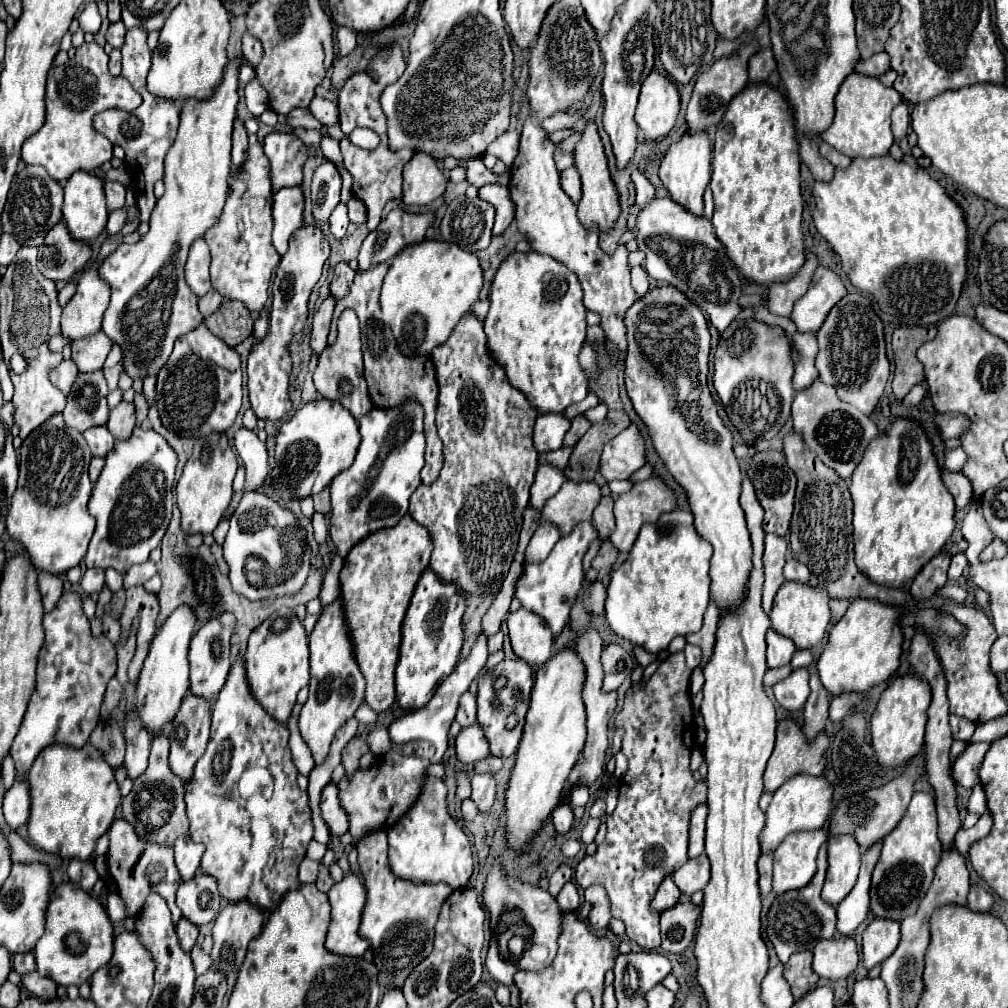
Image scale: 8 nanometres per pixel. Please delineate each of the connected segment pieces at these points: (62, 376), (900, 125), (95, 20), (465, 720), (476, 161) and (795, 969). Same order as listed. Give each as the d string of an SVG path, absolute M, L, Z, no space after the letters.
M71 358L63 360L59 366L55 366L51 372L49 372L49 380L53 382L53 386L57 386L63 394L69 394L71 392L71 386L77 378L79 370L75 366L75 362Z
M901 102L895 110L893 110L893 136L895 136L895 142L899 144L905 136L907 136L907 128L909 128L909 106L907 102Z
M95 2L87 4L85 10L79 14L77 20L79 20L83 32L95 34L95 32L101 28L101 16L99 16L99 12L97 12L97 4L95 4Z
M465 692L459 700L459 708L457 708L457 716L455 720L465 728L477 722L477 706L475 706L475 696L471 692Z
M467 158L467 180L481 188L485 184L499 184L499 186L509 186L509 172L505 174L495 174L493 170L489 170L481 158Z
M799 952L799 954L793 954L785 964L783 978L791 984L795 1000L817 986L819 976L813 972L812 960L812 952Z

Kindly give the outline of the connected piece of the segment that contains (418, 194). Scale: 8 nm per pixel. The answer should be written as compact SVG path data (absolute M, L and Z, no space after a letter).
M415 154L415 158L405 166L403 178L403 202L407 206L431 204L445 192L449 182L431 154Z

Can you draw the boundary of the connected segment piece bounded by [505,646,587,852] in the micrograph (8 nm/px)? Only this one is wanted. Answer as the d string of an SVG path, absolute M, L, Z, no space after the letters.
M573 646L561 648L537 670L523 738L505 792L507 844L517 852L523 850L525 842L533 838L543 820L559 804L563 784L583 752L587 740L585 704L581 700L583 682L585 666Z

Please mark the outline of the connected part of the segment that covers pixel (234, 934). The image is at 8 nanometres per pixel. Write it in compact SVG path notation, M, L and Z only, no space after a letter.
M251 902L227 904L213 922L213 966L225 974L237 972L247 954L247 944L261 932L265 914Z

